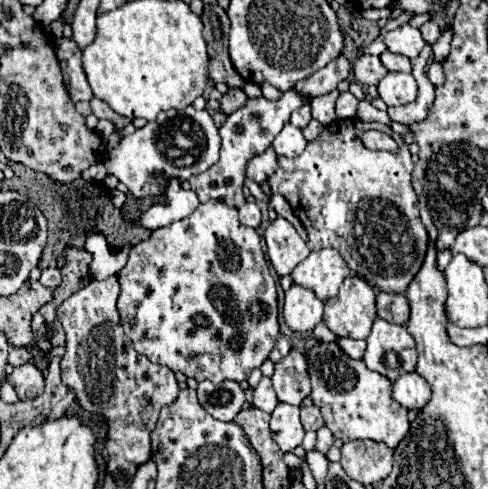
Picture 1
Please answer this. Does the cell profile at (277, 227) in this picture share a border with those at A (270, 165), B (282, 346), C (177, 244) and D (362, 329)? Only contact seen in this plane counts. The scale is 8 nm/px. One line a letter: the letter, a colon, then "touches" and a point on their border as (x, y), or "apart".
A: apart
B: apart
C: touches (267, 260)
D: apart

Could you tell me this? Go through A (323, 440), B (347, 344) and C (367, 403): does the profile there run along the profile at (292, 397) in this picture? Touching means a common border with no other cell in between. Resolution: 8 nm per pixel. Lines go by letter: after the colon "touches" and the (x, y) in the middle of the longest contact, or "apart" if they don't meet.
A: apart
B: apart
C: touches (308, 374)

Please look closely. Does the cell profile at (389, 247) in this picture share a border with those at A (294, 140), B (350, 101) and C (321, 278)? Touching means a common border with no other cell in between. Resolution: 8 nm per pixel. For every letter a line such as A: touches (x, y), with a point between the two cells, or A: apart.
A: touches (295, 155)
B: touches (345, 118)
C: touches (340, 255)

